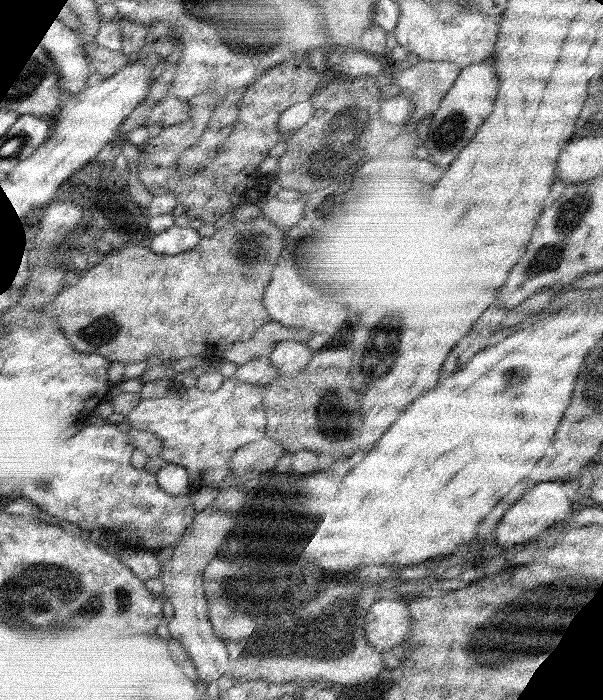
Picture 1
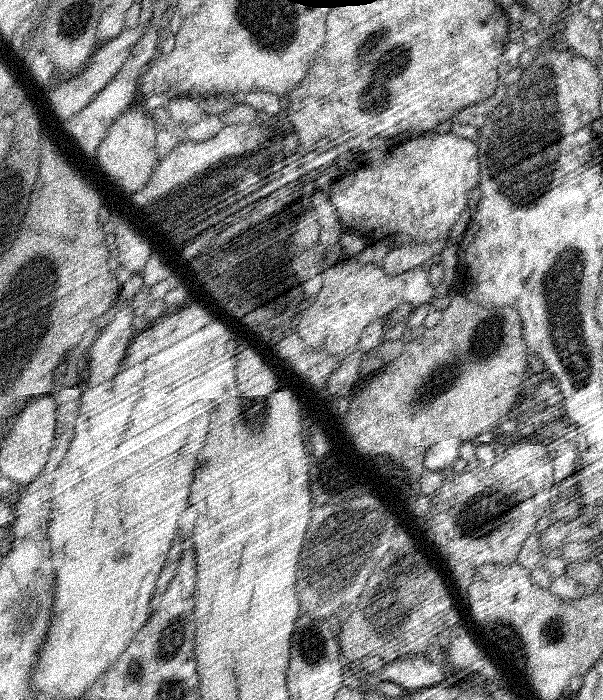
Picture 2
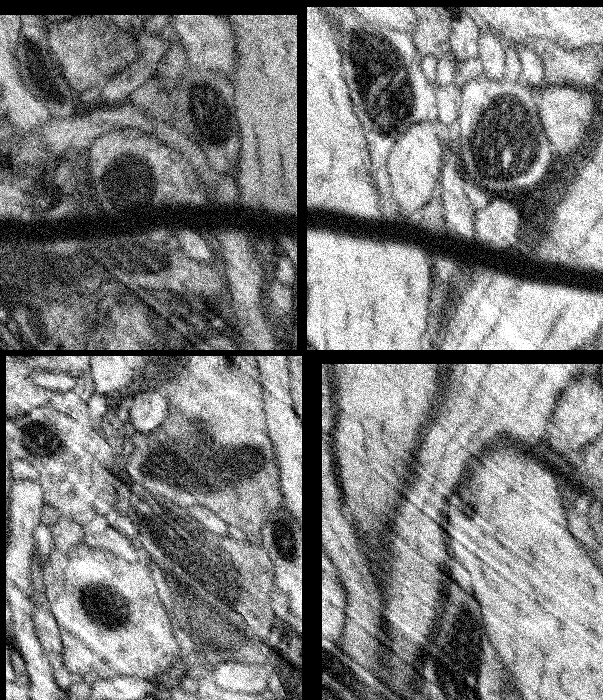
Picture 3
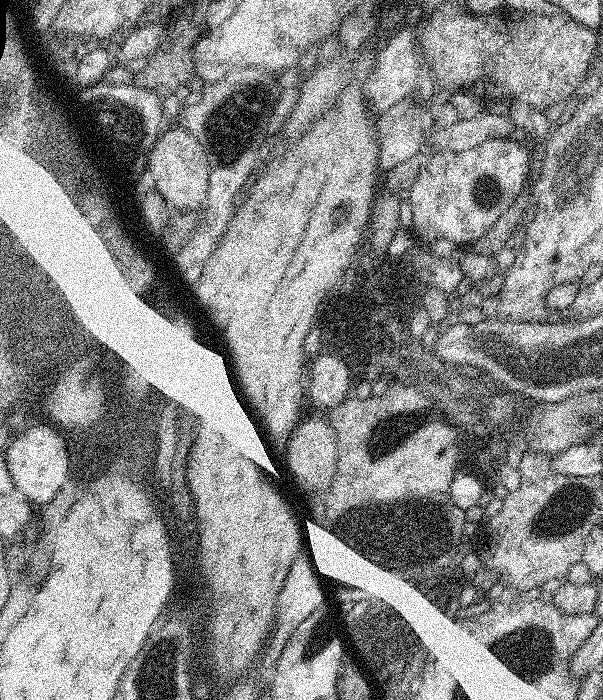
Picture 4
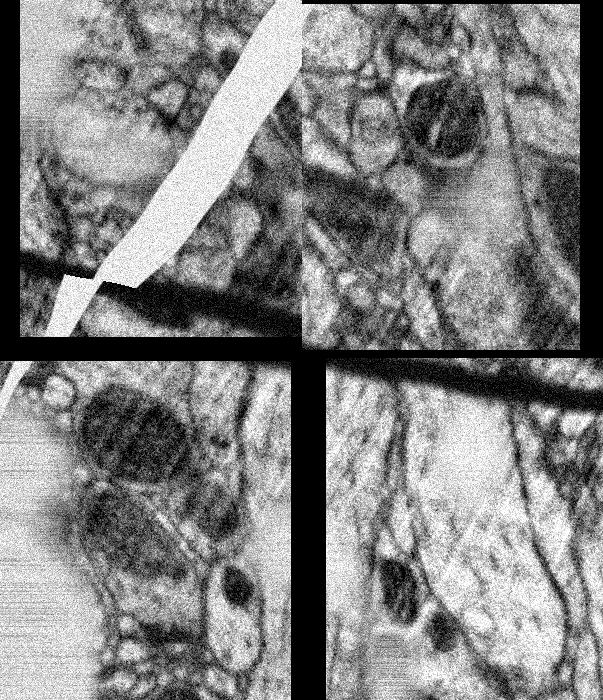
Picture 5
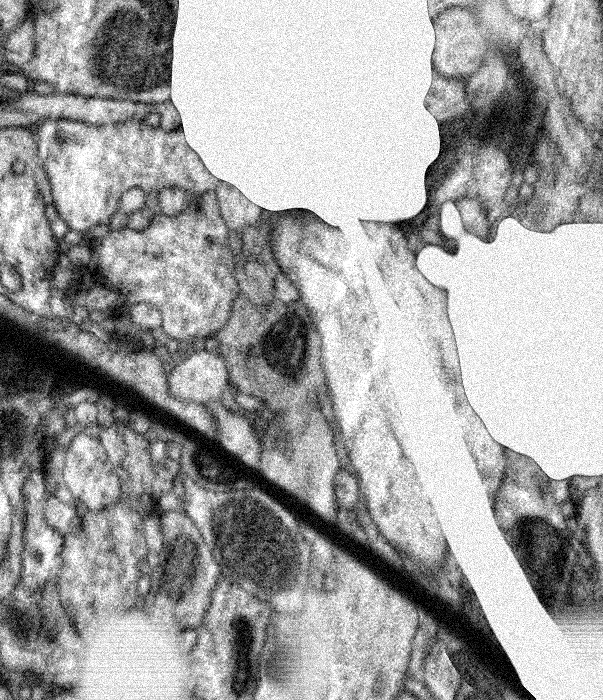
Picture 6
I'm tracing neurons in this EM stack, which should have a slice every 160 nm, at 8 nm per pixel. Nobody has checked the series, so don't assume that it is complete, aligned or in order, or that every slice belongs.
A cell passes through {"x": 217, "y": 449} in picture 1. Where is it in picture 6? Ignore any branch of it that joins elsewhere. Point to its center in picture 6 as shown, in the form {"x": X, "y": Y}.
{"x": 180, "y": 261}

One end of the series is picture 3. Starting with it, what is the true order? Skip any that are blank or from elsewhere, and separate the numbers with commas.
3, 4, 5, 2, 1, 6

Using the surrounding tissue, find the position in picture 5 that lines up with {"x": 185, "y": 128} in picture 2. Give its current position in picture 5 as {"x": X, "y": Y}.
{"x": 328, "y": 104}

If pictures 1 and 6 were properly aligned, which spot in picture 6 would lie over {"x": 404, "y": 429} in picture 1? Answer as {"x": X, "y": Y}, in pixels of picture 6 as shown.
{"x": 343, "y": 414}

